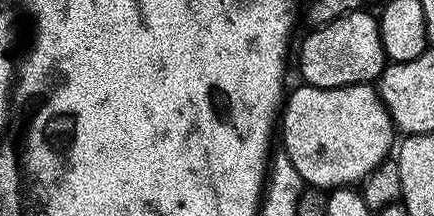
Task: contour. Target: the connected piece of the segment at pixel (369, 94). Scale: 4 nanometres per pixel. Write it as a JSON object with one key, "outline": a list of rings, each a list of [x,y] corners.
{"outline":[[[306,83],[300,86],[286,94],[281,109],[282,152],[308,186],[324,191],[358,186],[382,161],[388,160],[387,152],[392,152],[397,137],[383,100],[371,85],[340,89],[322,89]]]}

